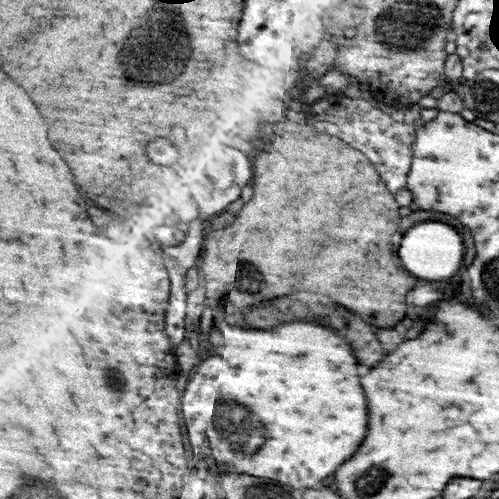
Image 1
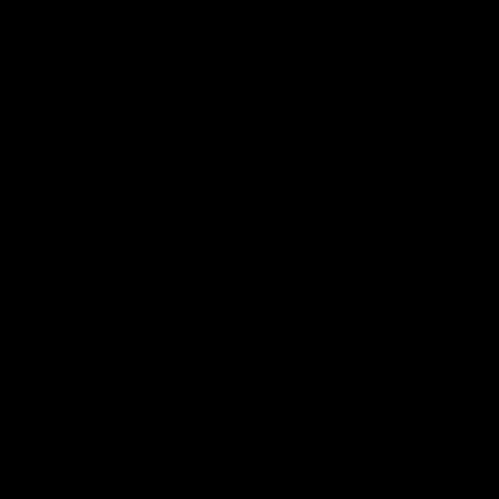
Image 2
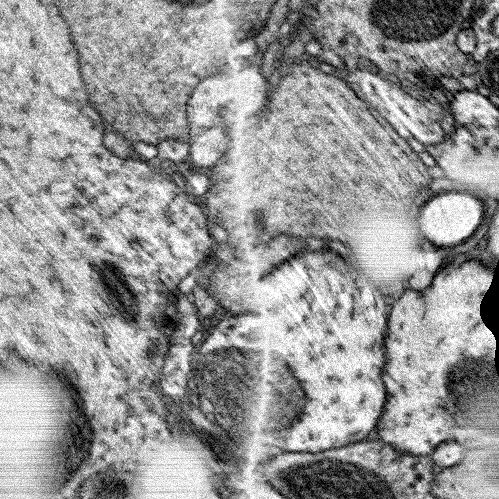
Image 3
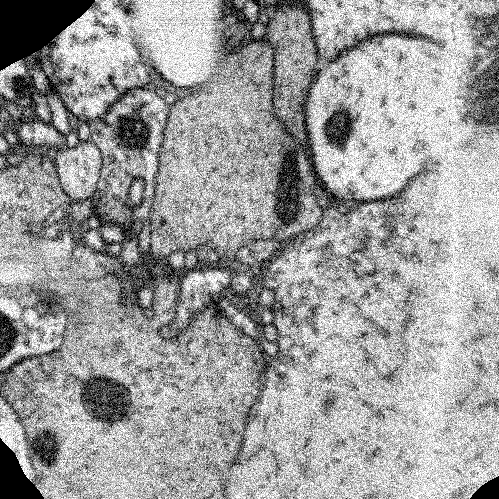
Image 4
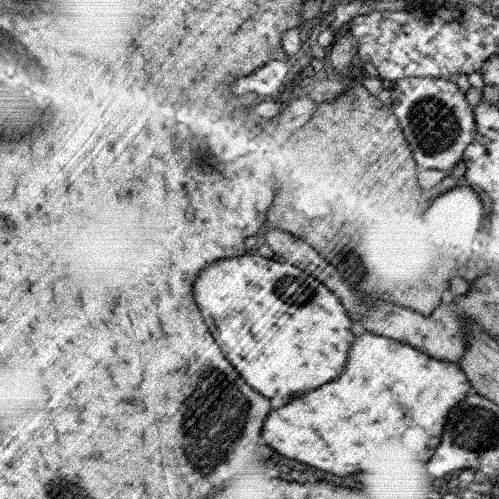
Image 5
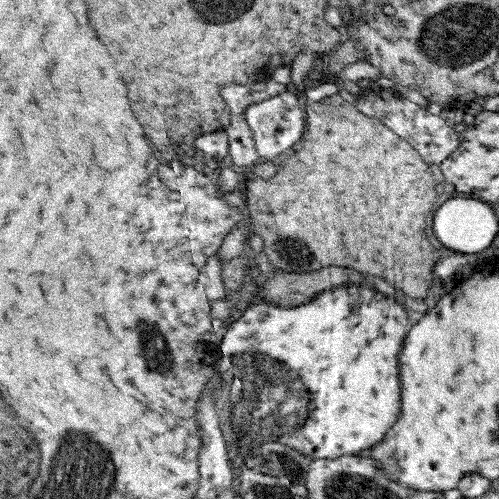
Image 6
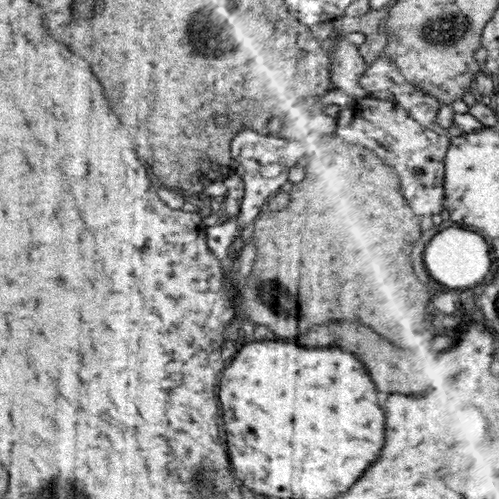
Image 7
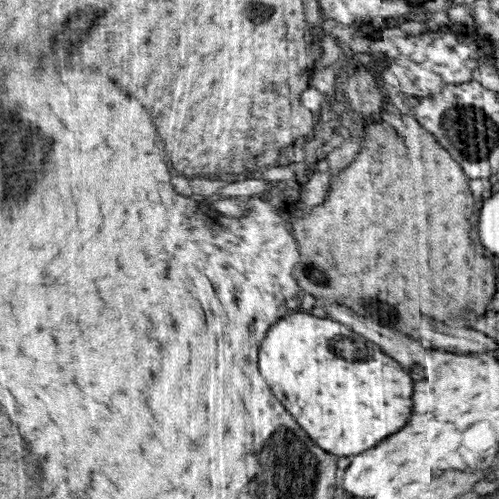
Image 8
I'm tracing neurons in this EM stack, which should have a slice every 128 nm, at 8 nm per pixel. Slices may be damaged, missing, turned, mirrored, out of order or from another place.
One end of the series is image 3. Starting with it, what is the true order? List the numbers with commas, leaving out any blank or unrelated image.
3, 6, 1, 7, 4, 8, 5

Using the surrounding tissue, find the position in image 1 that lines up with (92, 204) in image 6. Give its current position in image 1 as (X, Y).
(21, 250)

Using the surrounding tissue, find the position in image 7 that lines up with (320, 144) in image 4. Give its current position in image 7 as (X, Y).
(304, 359)

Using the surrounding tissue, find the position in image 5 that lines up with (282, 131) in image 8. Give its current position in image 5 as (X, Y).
(263, 63)

